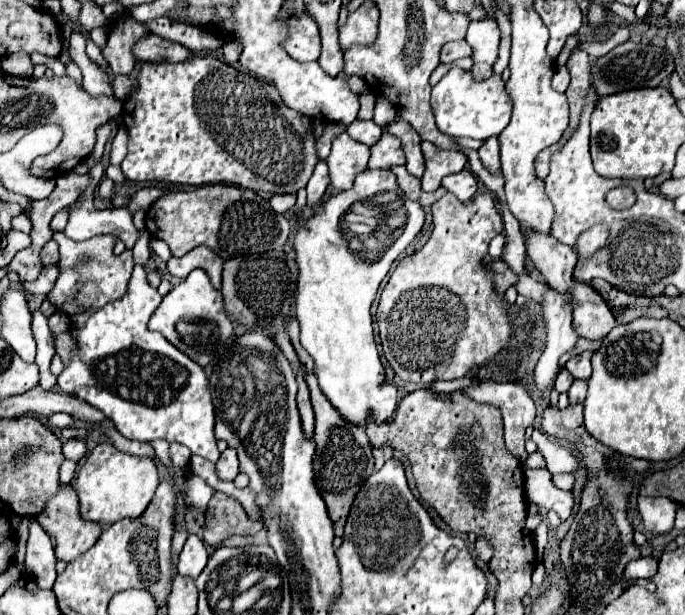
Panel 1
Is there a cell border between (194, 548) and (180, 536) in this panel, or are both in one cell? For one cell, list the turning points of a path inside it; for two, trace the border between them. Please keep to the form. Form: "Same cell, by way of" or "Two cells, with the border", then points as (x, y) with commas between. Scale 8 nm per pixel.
Two cells, with the border (175, 563), (178, 561), (180, 551), (183, 550), (183, 546), (185, 546), (185, 542), (187, 541), (187, 538), (189, 538), (190, 534)

